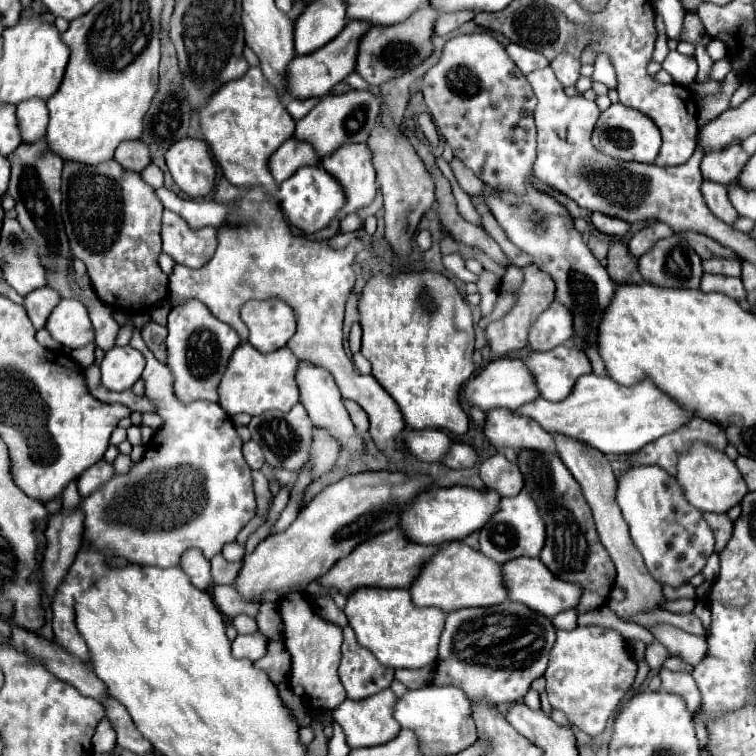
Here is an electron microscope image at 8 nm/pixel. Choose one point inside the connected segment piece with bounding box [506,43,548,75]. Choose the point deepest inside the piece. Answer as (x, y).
(527, 61)

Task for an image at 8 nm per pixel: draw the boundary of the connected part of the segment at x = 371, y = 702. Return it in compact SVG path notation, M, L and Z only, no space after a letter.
M384 689L382 693L376 693L374 697L368 697L364 701L350 701L350 699L346 699L342 705L338 705L332 711L332 719L344 729L346 743L348 743L350 749L384 745L386 741L390 741L390 739L394 739L398 735L400 725L392 717L394 701L396 701L396 695L392 693L392 689Z

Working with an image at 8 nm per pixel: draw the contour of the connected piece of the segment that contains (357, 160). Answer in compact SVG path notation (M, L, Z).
M346 143L338 147L330 157L326 157L326 161L322 161L322 167L346 193L346 205L342 207L340 219L358 213L374 201L378 185L366 143Z

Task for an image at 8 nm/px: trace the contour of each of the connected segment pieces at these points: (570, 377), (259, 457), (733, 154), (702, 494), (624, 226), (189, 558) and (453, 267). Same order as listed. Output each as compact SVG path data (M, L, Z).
M560 345L546 353L532 353L524 361L536 377L542 397L548 401L566 399L576 379L592 373L592 365L586 353L566 345Z
M254 441L244 443L244 459L252 469L260 469L264 465L264 453L258 447L258 443L254 443Z
M740 143L728 145L720 151L710 151L702 159L702 177L728 185L742 173L748 159L750 155L746 155Z
M702 441L694 443L686 453L682 453L682 457L678 457L676 481L682 487L686 501L702 513L726 513L728 509L738 505L748 493L746 483L742 481L742 475L738 473L734 461L728 459L724 451L714 451L710 449L710 445L702 445Z
M592 213L592 223L598 231L608 233L608 235L616 235L616 237L624 237L630 229L630 225L618 217L606 217L602 213Z
M188 549L184 555L182 555L182 561L180 561L180 567L182 571L190 577L192 585L198 587L198 589L208 589L210 581L212 581L212 575L210 575L210 561L198 553L198 549Z
M452 253L442 257L444 267L452 272L457 278L468 281L476 282L478 276L468 271L465 267L465 260L459 253Z

